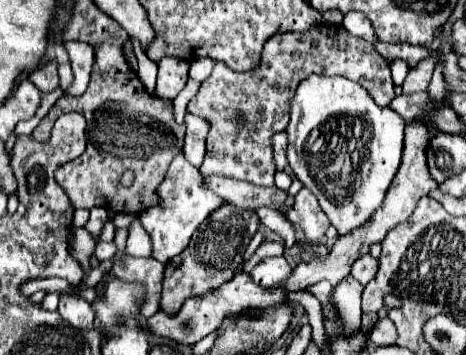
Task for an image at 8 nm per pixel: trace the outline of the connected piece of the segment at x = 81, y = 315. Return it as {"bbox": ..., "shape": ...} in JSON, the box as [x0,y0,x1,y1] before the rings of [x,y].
{"bbox":[57,296,93,328],"shape":[[[63,296],[57,312],[75,328],[91,328],[93,326],[93,308],[87,300],[83,300],[79,296]]]}

